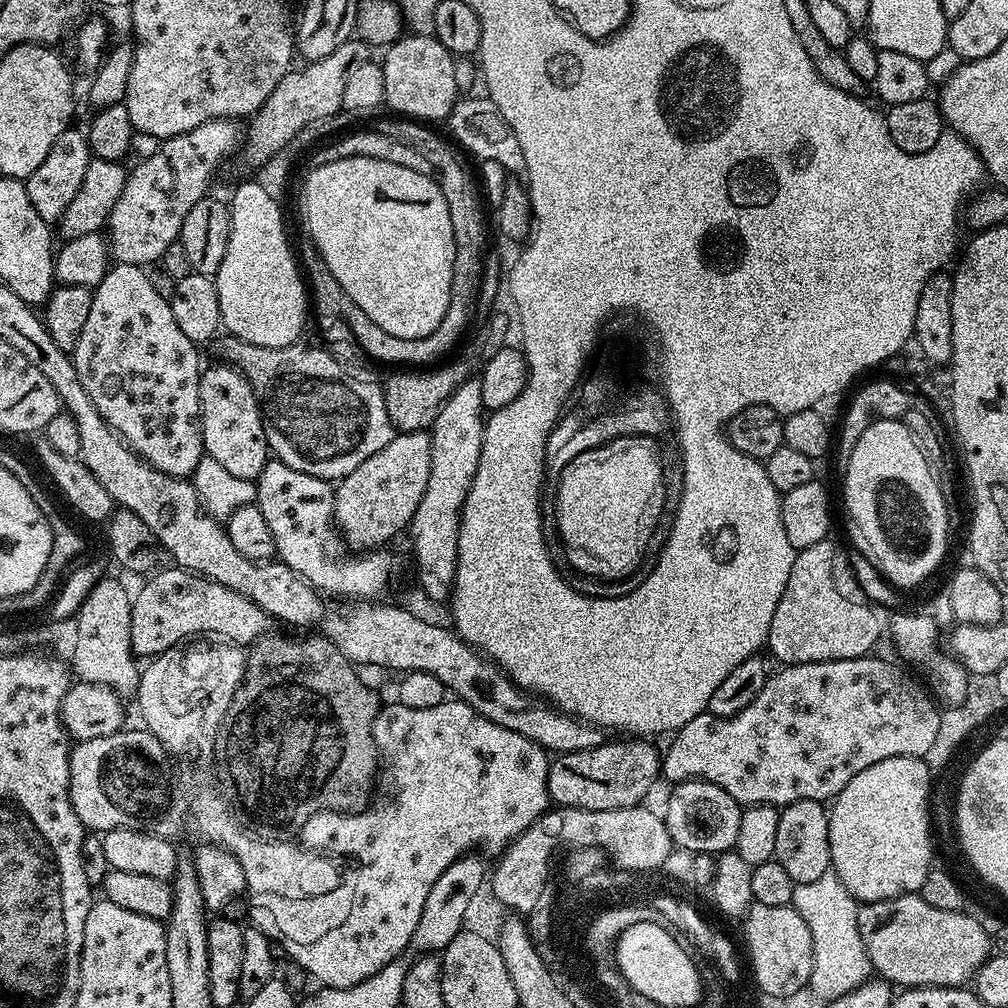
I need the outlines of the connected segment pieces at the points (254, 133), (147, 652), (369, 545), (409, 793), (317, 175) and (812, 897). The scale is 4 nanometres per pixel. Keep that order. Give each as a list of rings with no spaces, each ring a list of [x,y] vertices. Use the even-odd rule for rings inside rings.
[[[359,38],[342,42],[338,50],[333,50],[326,58],[305,63],[305,68],[290,70],[278,82],[276,89],[266,98],[266,102],[251,117],[246,135],[242,140],[244,160],[252,167],[259,169],[282,150],[288,143],[295,141],[299,132],[310,122],[336,114],[342,109],[342,90],[346,86],[346,74],[354,66],[370,59],[369,45]]]
[[[171,567],[153,571],[145,579],[149,580],[141,586],[140,593],[132,596],[130,634],[132,650],[137,657],[159,656],[167,648],[193,638],[215,638],[237,646],[251,646],[273,631],[272,617],[265,614],[262,606],[238,594],[238,590],[230,590],[187,568]]]
[[[427,431],[402,432],[378,454],[370,454],[362,466],[345,476],[334,488],[332,515],[347,547],[376,550],[409,527],[426,494],[431,468],[431,438]],[[344,531],[344,532],[343,532]]]
[[[459,698],[445,699],[443,704],[430,706],[430,710],[414,710],[410,706],[399,702],[385,703],[381,707],[380,713],[376,715],[376,721],[372,723],[372,733],[376,743],[378,775],[374,785],[374,795],[368,807],[363,812],[351,814],[347,812],[319,812],[314,814],[304,824],[300,836],[304,838],[302,840],[303,845],[310,850],[336,852],[341,856],[350,858],[352,858],[352,850],[358,848],[358,844],[366,844],[366,862],[376,862],[378,860],[378,864],[354,864],[351,869],[352,873],[349,874],[348,881],[345,884],[344,881],[337,883],[336,888],[330,890],[330,894],[318,896],[316,920],[314,922],[280,922],[280,920],[288,920],[286,916],[292,914],[292,910],[286,910],[278,902],[272,902],[271,895],[260,894],[255,897],[257,904],[257,908],[256,904],[254,908],[254,916],[256,912],[255,927],[265,932],[270,923],[270,938],[276,942],[280,940],[281,946],[314,979],[320,980],[316,982],[319,982],[325,988],[358,986],[358,982],[366,982],[366,978],[378,974],[378,970],[382,970],[390,962],[401,959],[405,955],[403,952],[407,953],[409,951],[412,935],[418,926],[418,918],[422,918],[422,906],[426,906],[426,894],[430,894],[434,882],[438,882],[438,878],[442,878],[442,870],[446,870],[446,866],[450,866],[460,856],[471,853],[473,850],[479,850],[481,853],[493,852],[493,854],[503,852],[512,841],[517,840],[538,817],[544,815],[550,808],[550,797],[548,795],[549,753],[538,747],[534,742],[530,742],[530,738],[522,738],[522,734],[518,734],[514,730],[506,730],[506,726],[498,726],[498,722],[490,722],[490,718],[478,714],[478,710],[474,710]]]
[[[351,156],[350,158],[338,158],[334,162],[326,162],[325,164],[316,164],[313,172],[304,180],[304,193],[300,196],[300,208],[304,211],[304,228],[308,231],[307,239],[320,257],[324,259],[324,264],[330,270],[330,274],[334,274],[334,278],[338,278],[338,286],[342,286],[342,290],[356,303],[358,310],[362,310],[362,314],[366,314],[366,318],[370,318],[370,322],[374,322],[378,326],[382,326],[382,330],[386,330],[386,334],[394,334],[394,338],[426,338],[426,334],[434,334],[434,330],[438,330],[438,322],[442,322],[442,318],[446,318],[446,306],[450,306],[450,298],[454,293],[452,287],[452,279],[457,279],[457,272],[454,270],[454,226],[450,226],[450,206],[446,206],[446,198],[442,198],[442,190],[439,183],[427,171],[419,172],[421,169],[416,166],[398,166],[398,162],[382,162],[378,158],[370,158],[369,156]]]
[[[829,870],[813,882],[795,885],[791,907],[802,914],[812,938],[812,970],[808,986],[817,999],[827,1002],[844,996],[860,987],[873,973],[873,966],[865,952],[865,944],[858,932],[858,904],[844,884]]]

